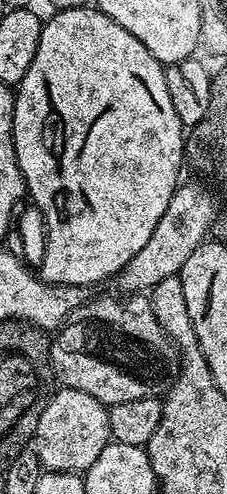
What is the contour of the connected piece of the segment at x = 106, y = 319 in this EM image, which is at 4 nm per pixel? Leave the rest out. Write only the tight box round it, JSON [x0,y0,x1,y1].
[49,294,181,408]

